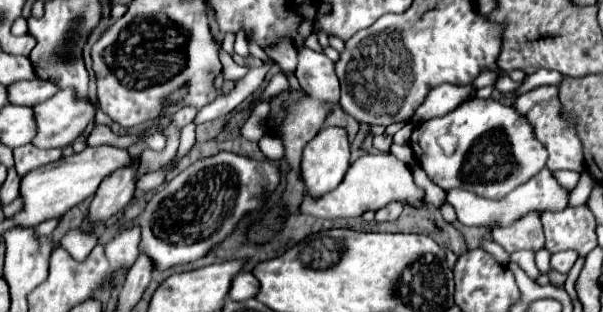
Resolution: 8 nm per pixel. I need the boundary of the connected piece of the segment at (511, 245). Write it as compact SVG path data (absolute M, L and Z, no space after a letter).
M529 213L513 227L505 229L495 229L493 239L509 253L519 251L519 249L529 249L529 251L539 251L545 247L545 237L539 221L539 213Z

